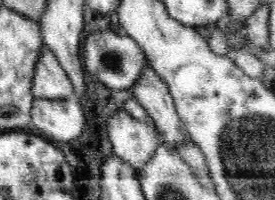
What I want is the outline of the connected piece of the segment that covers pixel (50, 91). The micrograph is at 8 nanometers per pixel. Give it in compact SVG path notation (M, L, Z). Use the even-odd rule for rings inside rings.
M47 46L41 50L36 64L32 92L39 99L68 99L74 93L72 82Z

